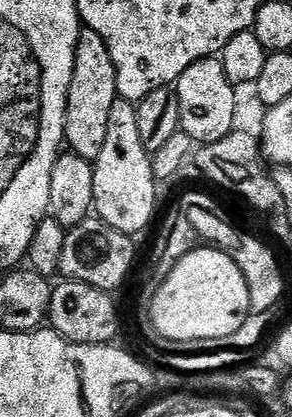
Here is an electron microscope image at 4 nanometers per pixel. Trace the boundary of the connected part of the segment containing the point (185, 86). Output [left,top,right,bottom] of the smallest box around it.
[177,57,236,144]

